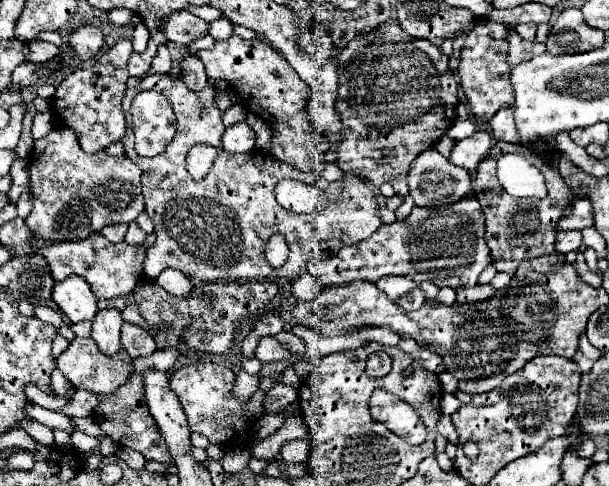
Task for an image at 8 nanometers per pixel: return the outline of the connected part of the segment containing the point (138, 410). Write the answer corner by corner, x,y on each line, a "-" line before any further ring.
157,349
153,355
149,357
139,357
135,359
135,371
129,377
129,383
121,385
115,393
111,395
99,395
99,405
97,409
93,409
93,419
97,421
97,425
119,445
123,447
131,447
135,451
141,451
141,455
149,461
157,461
157,463
167,463
171,465
173,459
169,455
169,449
165,447
165,441
151,417
151,413
147,411
145,405
145,389
143,389
143,373
145,369
169,369
167,365
175,365
179,353
175,349

